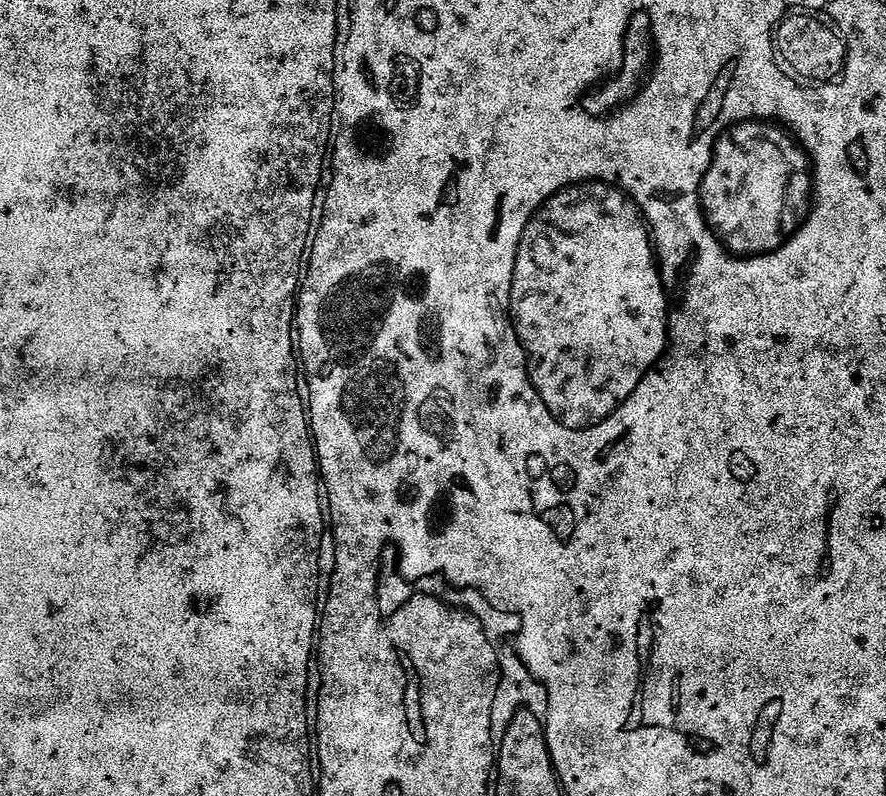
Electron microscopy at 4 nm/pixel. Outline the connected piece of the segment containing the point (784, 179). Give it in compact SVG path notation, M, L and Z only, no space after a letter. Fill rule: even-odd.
M751 120L729 128L718 138L712 166L721 169L726 177L726 199L732 204L808 204L812 201L812 161L795 136L778 124Z

